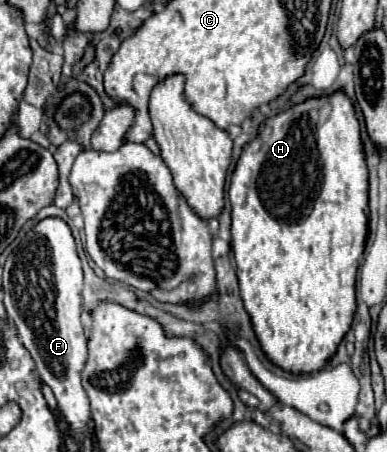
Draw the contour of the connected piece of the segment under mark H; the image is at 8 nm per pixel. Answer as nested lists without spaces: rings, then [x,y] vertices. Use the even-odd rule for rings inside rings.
[[[333,93],[329,97],[321,99],[309,99],[301,105],[291,107],[285,113],[279,113],[277,117],[267,119],[261,125],[259,135],[245,145],[241,159],[233,171],[231,177],[231,187],[229,187],[229,201],[231,201],[231,217],[233,217],[233,227],[231,227],[231,247],[233,247],[233,257],[237,263],[237,277],[239,277],[239,289],[241,289],[241,299],[243,307],[251,317],[253,331],[257,335],[257,341],[265,353],[265,357],[277,365],[279,369],[293,373],[293,375],[305,375],[313,373],[325,367],[325,363],[335,355],[339,343],[347,335],[353,323],[355,315],[355,275],[357,267],[363,257],[365,249],[365,237],[367,237],[367,163],[365,163],[365,153],[363,153],[363,143],[359,135],[359,121],[355,117],[353,103],[347,99],[345,93]]]

